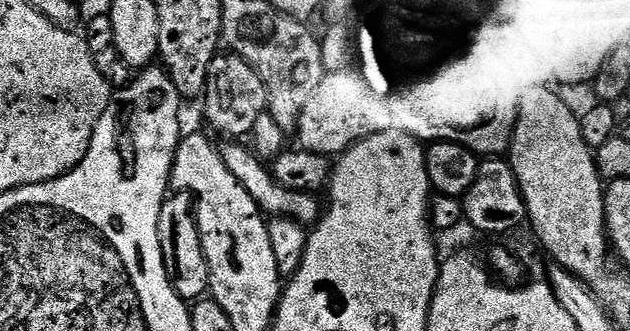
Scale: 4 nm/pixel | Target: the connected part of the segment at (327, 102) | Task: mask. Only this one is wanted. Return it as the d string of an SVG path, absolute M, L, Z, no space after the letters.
M358 70L345 72L327 72L320 86L312 90L308 106L302 108L302 117L298 123L297 139L302 139L301 147L308 152L319 152L327 158L341 154L347 148L353 148L361 140L375 136L377 132L391 131L388 106L382 96L372 90L366 77Z

